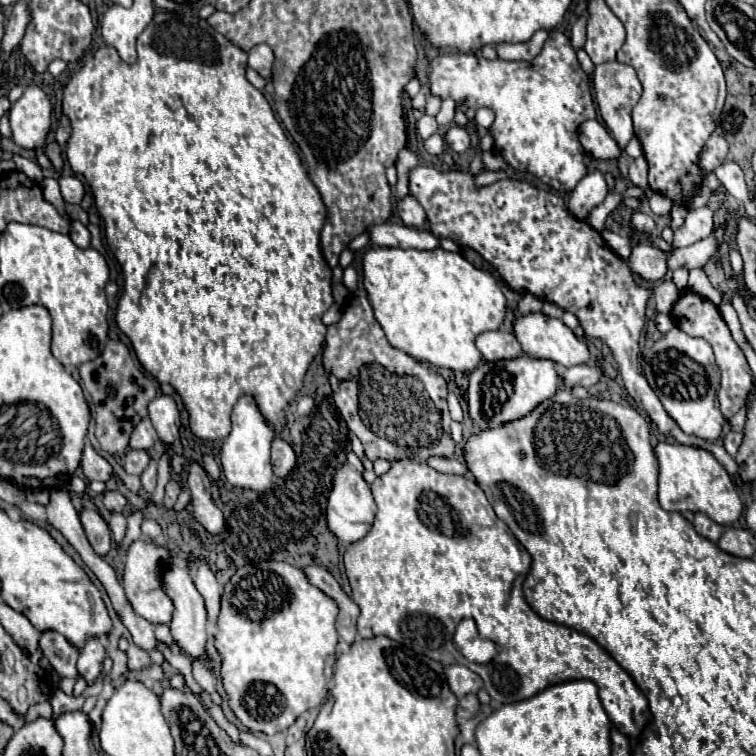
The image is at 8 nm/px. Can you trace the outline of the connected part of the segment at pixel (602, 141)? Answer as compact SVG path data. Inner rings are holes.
M585 121L579 127L579 139L581 145L585 147L587 153L591 153L595 159L619 159L621 157L621 147L617 141L607 133L607 129L599 121Z

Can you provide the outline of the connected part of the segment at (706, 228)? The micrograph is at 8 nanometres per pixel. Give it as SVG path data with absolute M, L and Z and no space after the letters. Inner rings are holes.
M709 207L689 211L683 227L675 231L673 247L687 247L693 245L705 237L709 237L713 231L713 211Z

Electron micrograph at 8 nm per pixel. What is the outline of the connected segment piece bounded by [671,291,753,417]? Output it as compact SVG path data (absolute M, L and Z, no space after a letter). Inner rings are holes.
M687 291L685 295L679 297L679 301L673 305L671 311L671 319L675 321L675 325L679 329L683 329L685 333L693 335L693 337L703 337L711 343L715 357L717 357L717 365L721 369L721 387L719 387L719 403L721 403L721 413L725 417L735 415L741 409L741 401L747 399L751 387L753 387L753 375L751 369L747 365L747 359L743 355L743 351L739 349L739 345L733 341L725 321L721 319L717 307L713 303L709 303L707 299L701 299L699 295Z

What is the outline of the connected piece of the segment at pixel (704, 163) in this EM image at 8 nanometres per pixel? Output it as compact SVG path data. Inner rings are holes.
M713 133L701 151L699 165L703 169L715 169L725 161L725 157L727 157L727 141L721 135Z

